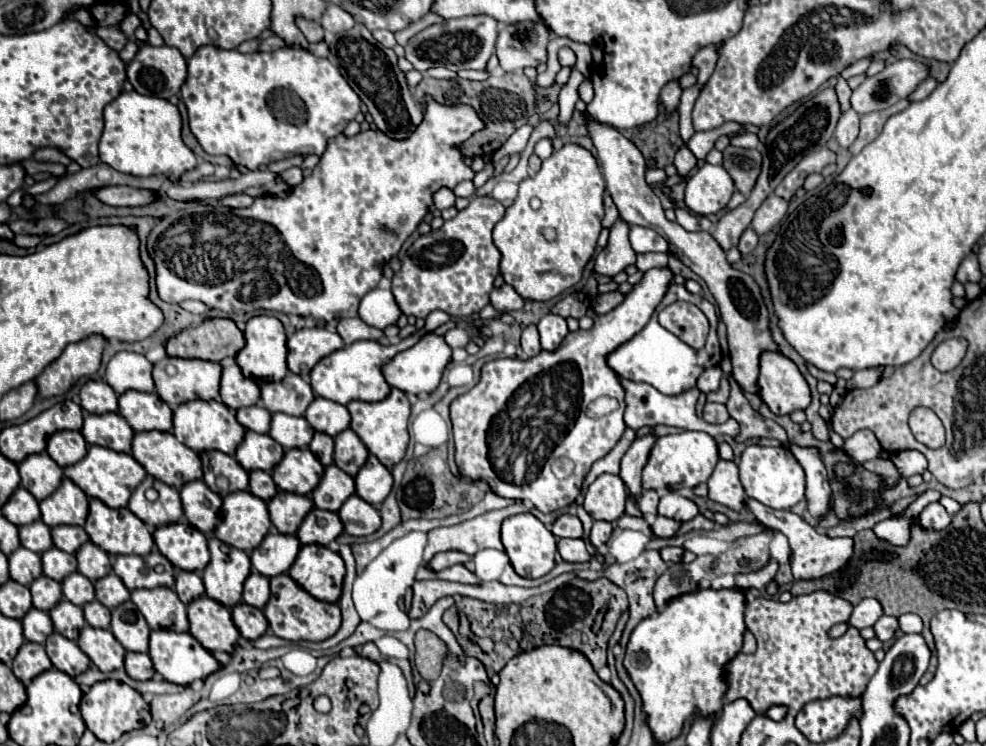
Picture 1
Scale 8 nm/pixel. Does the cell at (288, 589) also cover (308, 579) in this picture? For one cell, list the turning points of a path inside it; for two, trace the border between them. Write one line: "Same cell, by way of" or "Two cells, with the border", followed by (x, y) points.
Two cells, with the border (287, 572), (297, 585), (300, 585), (315, 599), (338, 604)

